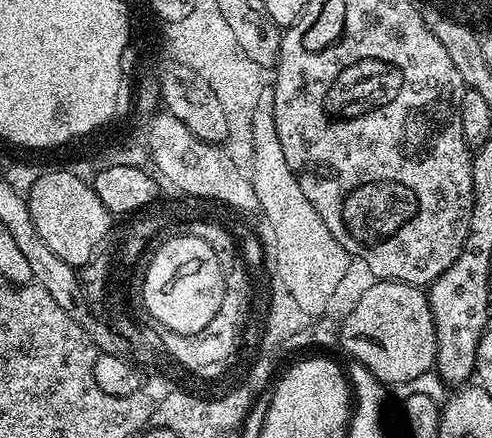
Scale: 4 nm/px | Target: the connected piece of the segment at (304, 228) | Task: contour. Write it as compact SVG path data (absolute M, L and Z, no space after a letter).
M274 89L264 92L264 96L258 96L257 102L253 106L256 107L257 113L256 121L254 121L255 129L250 134L250 140L253 140L250 179L254 186L254 195L260 192L258 202L260 203L259 211L264 212L263 223L270 223L279 244L279 263L275 275L280 278L281 286L288 291L289 298L302 311L314 314L313 316L327 313L330 294L334 294L334 290L338 290L338 282L342 282L342 278L346 274L350 257L346 249L336 241L334 234L330 234L330 230L326 230L326 222L322 222L318 210L314 210L314 206L310 206L310 198L306 198L306 194L302 194L302 186L298 186L296 176L286 162L286 154L282 154L282 146L276 141L278 130L274 126Z

